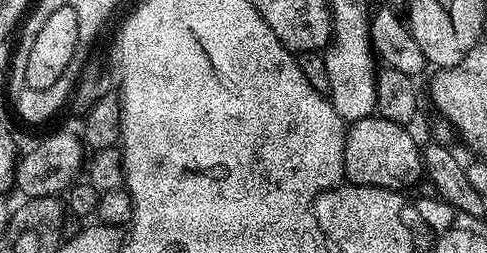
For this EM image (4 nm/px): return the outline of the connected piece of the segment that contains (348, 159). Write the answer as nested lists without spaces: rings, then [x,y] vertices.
[[[366,116],[346,128],[344,150],[340,153],[345,177],[353,184],[377,188],[401,189],[414,175],[419,175],[422,158],[411,129],[404,124],[388,122],[383,116]]]

